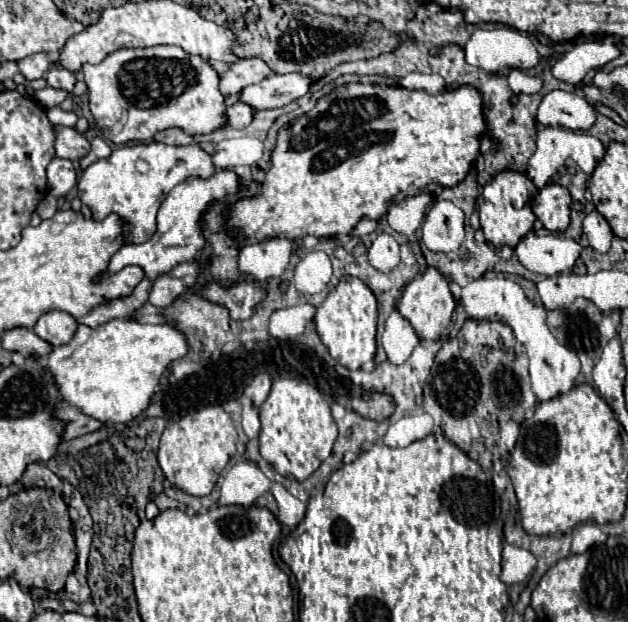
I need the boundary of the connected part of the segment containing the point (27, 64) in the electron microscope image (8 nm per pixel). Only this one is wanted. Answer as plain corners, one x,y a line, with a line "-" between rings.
46,52
30,54
30,56
26,56
26,58
22,58
22,60
18,62
18,68
20,68
20,72
22,72
28,80
42,78
42,76
46,74
46,70
50,68
48,54
46,54

